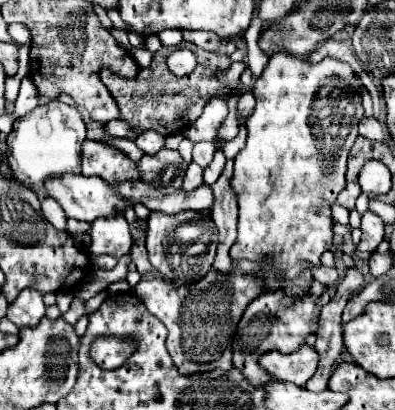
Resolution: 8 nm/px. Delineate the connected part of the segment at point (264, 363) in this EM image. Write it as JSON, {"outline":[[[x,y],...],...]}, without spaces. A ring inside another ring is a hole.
{"outline":[[[303,345],[295,353],[281,353],[281,351],[273,349],[273,351],[267,351],[259,357],[259,365],[273,379],[289,381],[299,387],[303,387],[311,379],[311,375],[317,369],[317,363],[319,363],[317,351],[309,345]]]}

